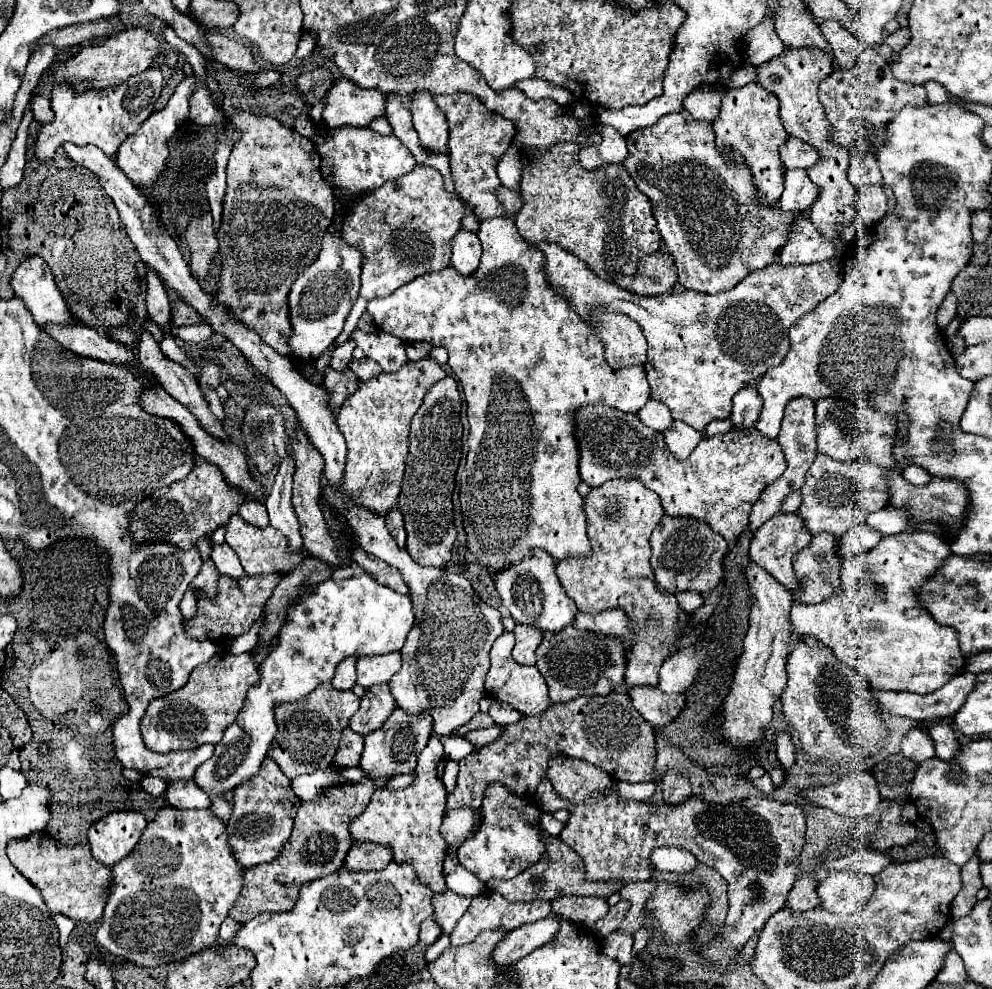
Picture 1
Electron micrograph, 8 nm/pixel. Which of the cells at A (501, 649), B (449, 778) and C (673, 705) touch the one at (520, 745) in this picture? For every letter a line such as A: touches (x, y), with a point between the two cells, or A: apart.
A: touches (538, 713)
B: touches (456, 779)
C: touches (637, 709)

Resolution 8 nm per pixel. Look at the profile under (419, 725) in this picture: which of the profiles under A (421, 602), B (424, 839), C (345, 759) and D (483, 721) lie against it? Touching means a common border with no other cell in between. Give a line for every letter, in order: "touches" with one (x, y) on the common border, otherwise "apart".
A: touches (418, 715)
B: touches (420, 751)
C: touches (362, 751)
D: apart

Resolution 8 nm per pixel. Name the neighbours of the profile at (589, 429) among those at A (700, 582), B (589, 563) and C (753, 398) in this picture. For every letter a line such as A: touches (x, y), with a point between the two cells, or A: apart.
A: touches (699, 519)
B: touches (640, 482)
C: touches (741, 430)

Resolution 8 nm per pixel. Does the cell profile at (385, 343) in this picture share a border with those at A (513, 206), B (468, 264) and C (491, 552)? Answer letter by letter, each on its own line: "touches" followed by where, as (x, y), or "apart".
A: apart
B: apart
C: touches (392, 334)

